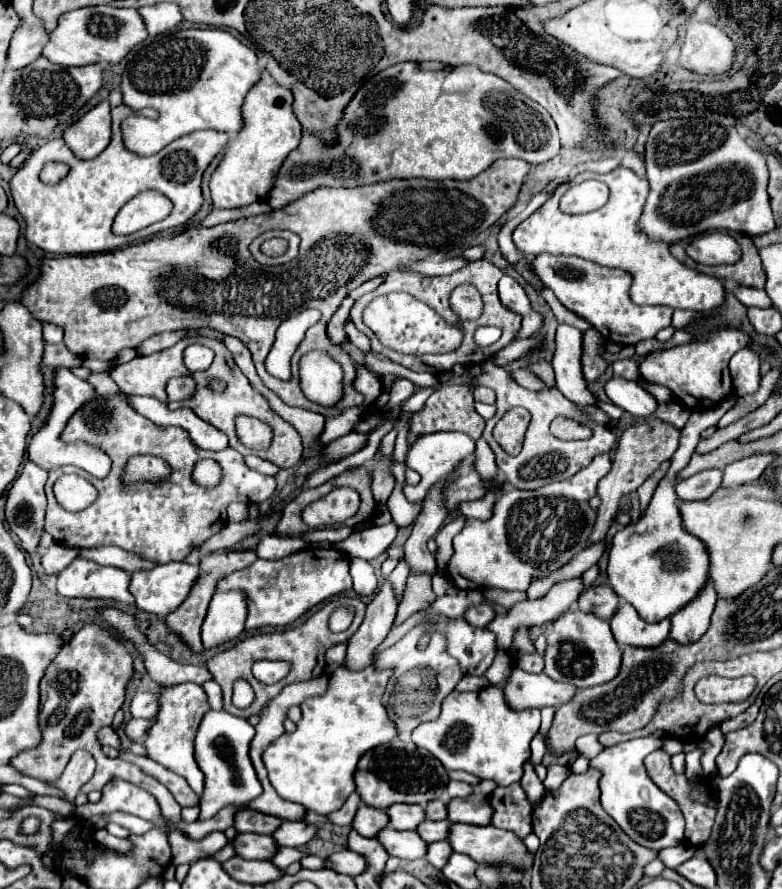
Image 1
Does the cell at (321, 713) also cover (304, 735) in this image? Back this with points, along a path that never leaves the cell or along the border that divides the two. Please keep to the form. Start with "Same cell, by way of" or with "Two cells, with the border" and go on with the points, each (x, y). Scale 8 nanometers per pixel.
Same cell, by way of (316, 726)

